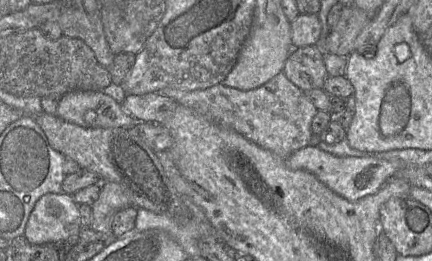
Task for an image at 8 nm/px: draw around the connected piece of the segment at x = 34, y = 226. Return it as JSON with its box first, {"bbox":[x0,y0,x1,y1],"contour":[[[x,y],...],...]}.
{"bbox":[23,193,81,244],"contour":[[[47,193],[36,202],[23,236],[31,244],[74,239],[81,230],[79,205],[72,195]]]}

